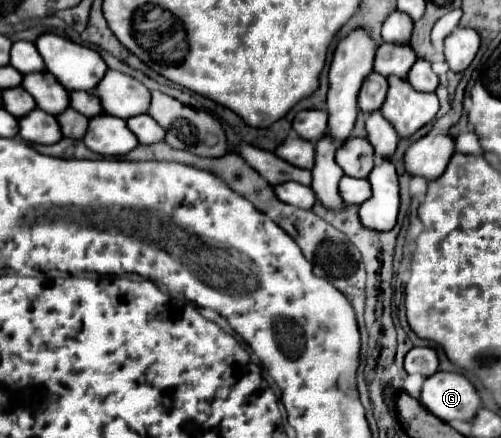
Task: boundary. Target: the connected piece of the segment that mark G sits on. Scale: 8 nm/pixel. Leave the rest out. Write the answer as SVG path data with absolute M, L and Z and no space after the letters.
M437 372L425 378L419 400L431 414L445 422L471 422L481 406L471 382L455 372Z

